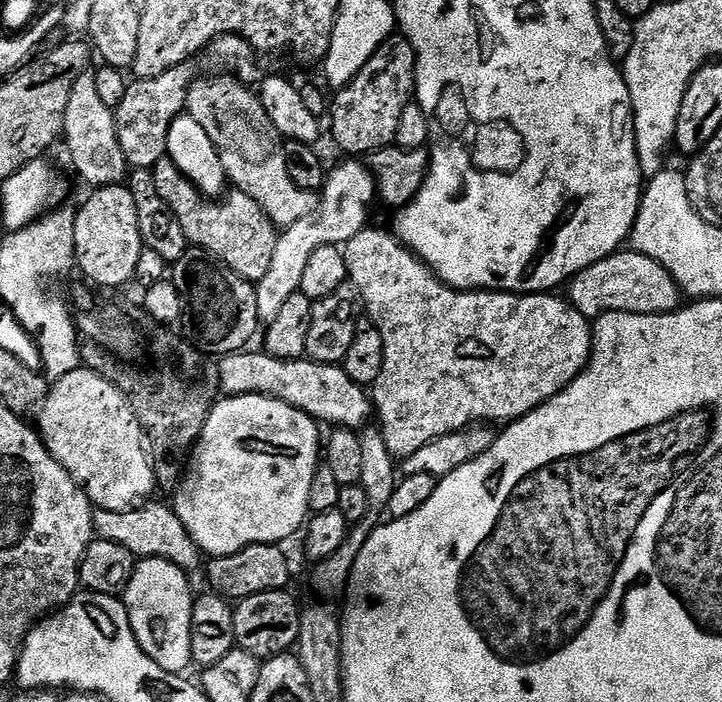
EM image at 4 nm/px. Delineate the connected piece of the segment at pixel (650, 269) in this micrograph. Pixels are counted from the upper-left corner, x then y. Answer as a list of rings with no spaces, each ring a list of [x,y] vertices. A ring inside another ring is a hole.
[[[621,250],[602,258],[602,262],[588,268],[586,279],[588,279],[586,315],[592,322],[604,312],[629,312],[653,316],[663,312],[674,312],[682,304],[681,288],[670,274],[670,270],[654,262],[654,258],[635,250]]]

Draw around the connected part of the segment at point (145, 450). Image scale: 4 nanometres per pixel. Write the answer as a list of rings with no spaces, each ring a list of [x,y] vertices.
[[[87,366],[74,369],[66,374],[66,378],[55,381],[49,387],[48,396],[38,409],[38,415],[38,431],[48,453],[80,483],[97,509],[129,512],[153,499],[152,491],[157,491],[158,485],[144,428],[138,422],[136,411],[132,409],[131,399],[118,390],[108,377],[93,372]]]

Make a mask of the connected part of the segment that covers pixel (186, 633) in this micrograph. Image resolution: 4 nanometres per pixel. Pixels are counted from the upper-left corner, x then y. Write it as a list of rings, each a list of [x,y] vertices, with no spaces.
[[[155,556],[149,560],[140,560],[127,588],[122,593],[122,599],[130,626],[134,630],[134,638],[142,646],[142,650],[162,670],[177,674],[187,673],[187,668],[193,667],[192,662],[192,601],[194,591],[188,585],[188,576],[164,556]]]

